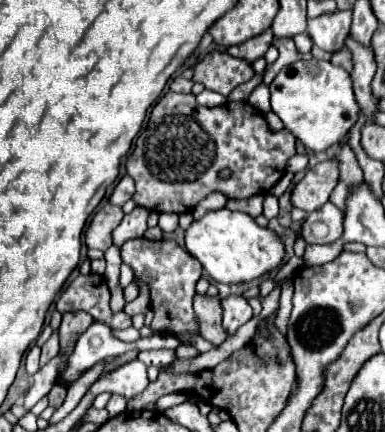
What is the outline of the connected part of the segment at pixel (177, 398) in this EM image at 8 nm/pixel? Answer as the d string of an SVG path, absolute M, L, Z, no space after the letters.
M174 392L174 394L166 394L166 396L162 396L162 398L158 398L156 400L156 404L158 404L158 412L166 412L168 408L172 408L172 406L176 406L176 404L182 404L182 402L186 402L188 400L188 394L186 392Z

